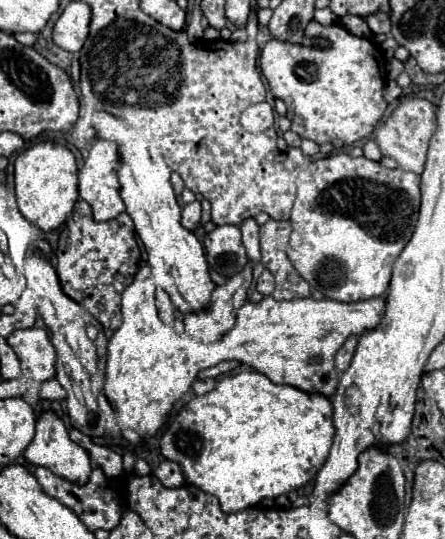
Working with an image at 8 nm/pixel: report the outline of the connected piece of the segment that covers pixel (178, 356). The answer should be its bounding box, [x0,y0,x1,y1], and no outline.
[105,263,385,436]

